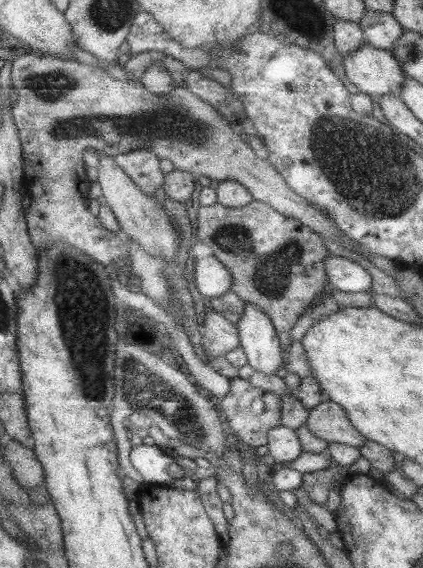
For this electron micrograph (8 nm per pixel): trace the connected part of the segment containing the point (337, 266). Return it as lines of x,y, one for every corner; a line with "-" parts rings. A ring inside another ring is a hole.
330,255
324,259
324,272
329,283
342,292
364,292
371,289
371,278
366,271
342,257

